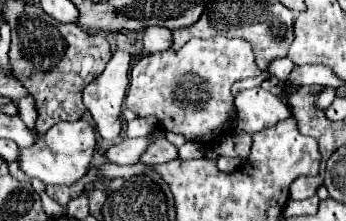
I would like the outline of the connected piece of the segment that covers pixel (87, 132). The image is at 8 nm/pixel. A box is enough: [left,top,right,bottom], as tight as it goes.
[19,119,95,185]

